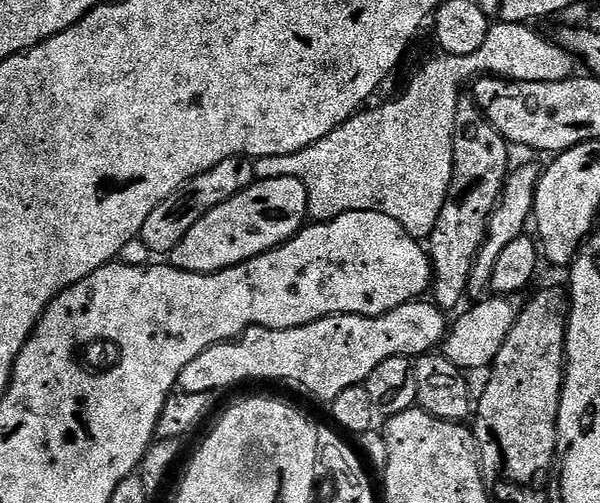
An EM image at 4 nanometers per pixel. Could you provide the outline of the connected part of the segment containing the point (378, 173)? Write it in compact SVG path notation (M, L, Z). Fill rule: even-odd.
M493 22L488 36L478 53L466 57L441 54L440 59L432 59L412 80L408 88L397 99L376 107L373 111L361 110L351 119L334 129L322 141L289 155L275 155L255 160L257 179L274 177L294 177L302 181L308 190L308 219L325 223L342 213L373 211L394 217L398 225L406 229L415 239L424 241L442 213L442 205L452 184L452 138L454 137L454 113L462 97L460 91L473 77L499 77L518 81L562 81L573 78L573 56L569 55L559 42L547 39L536 32L537 28L523 23Z

